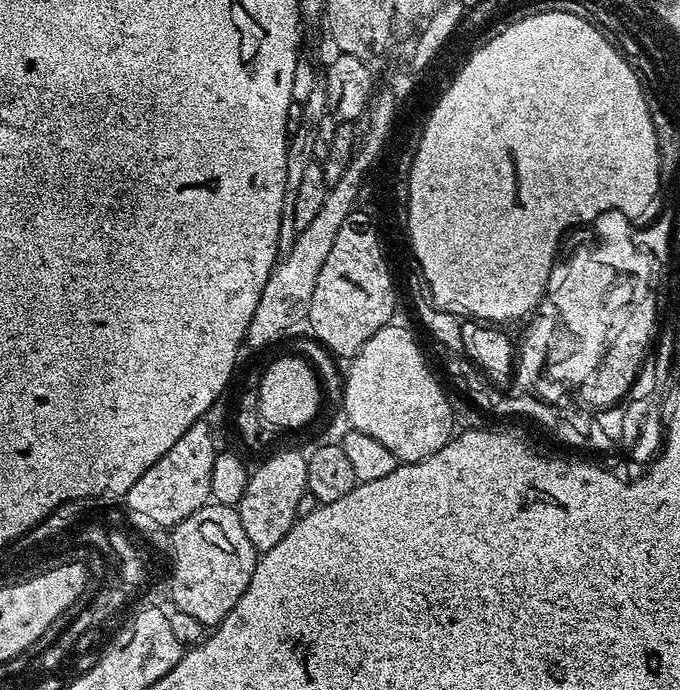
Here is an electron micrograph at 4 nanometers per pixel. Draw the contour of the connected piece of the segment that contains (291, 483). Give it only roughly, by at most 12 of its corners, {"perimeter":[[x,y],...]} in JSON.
{"perimeter":[[303,451],[251,469],[238,511],[257,553],[274,550],[308,491]]}

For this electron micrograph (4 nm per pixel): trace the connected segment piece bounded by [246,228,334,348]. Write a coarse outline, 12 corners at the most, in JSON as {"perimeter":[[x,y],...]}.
{"perimeter":[[299,229],[277,259],[247,347],[264,348],[308,319],[332,232]]}

